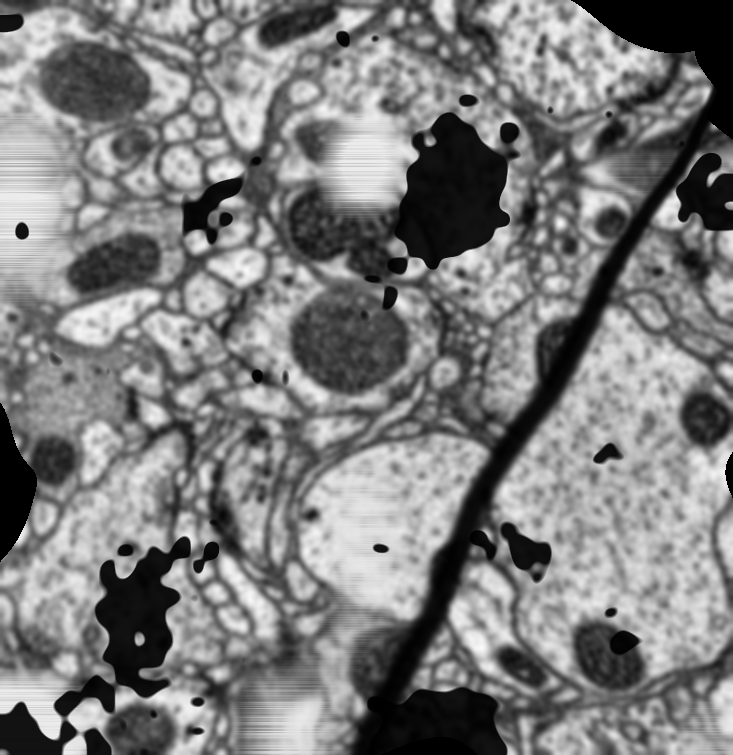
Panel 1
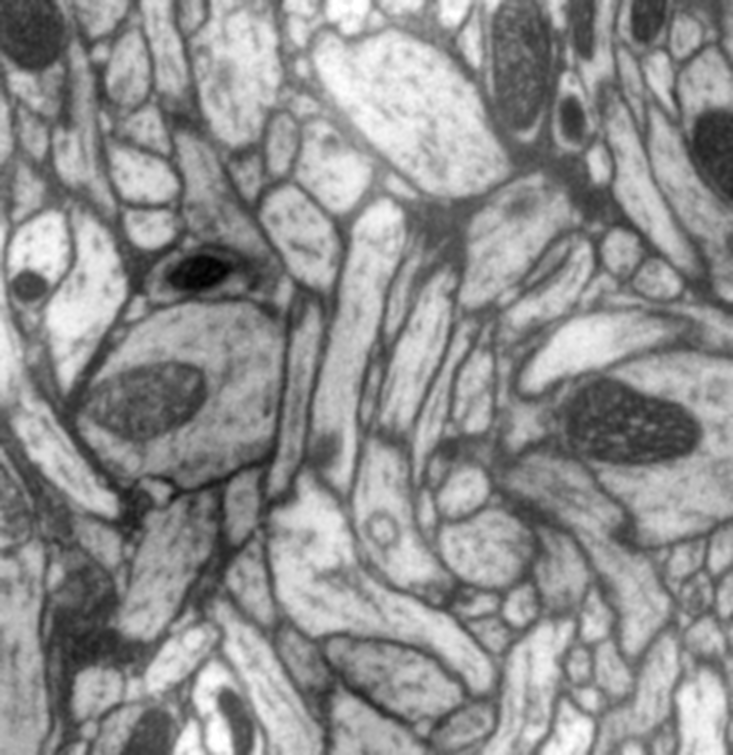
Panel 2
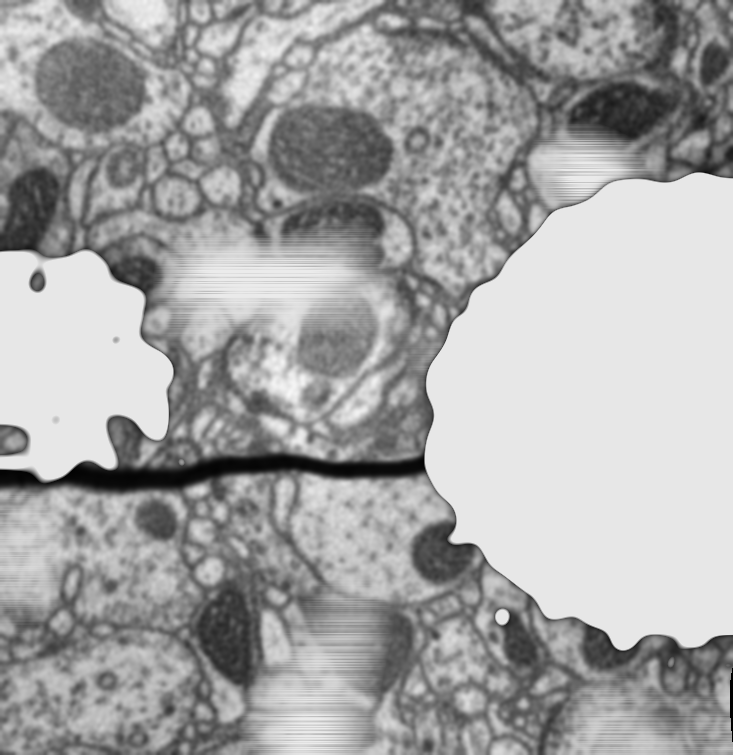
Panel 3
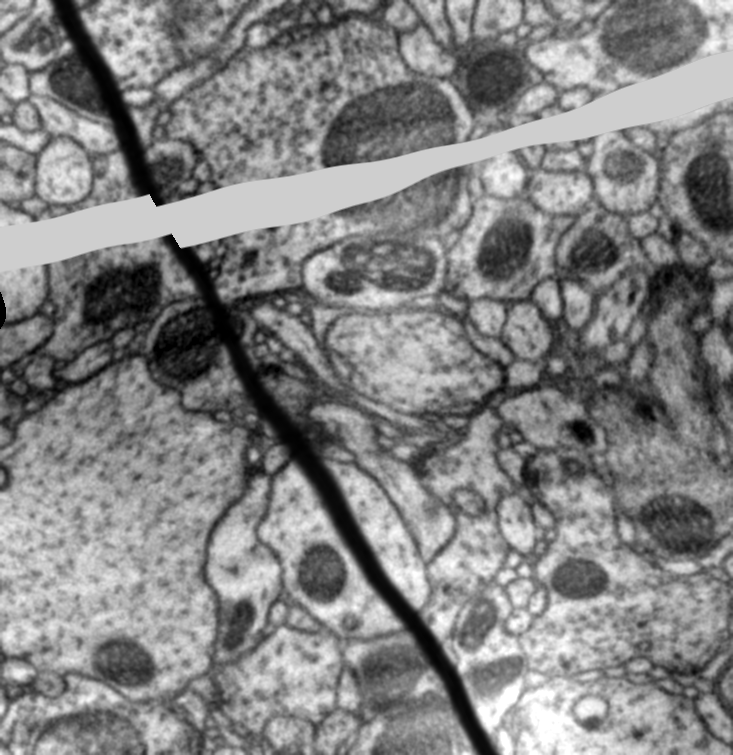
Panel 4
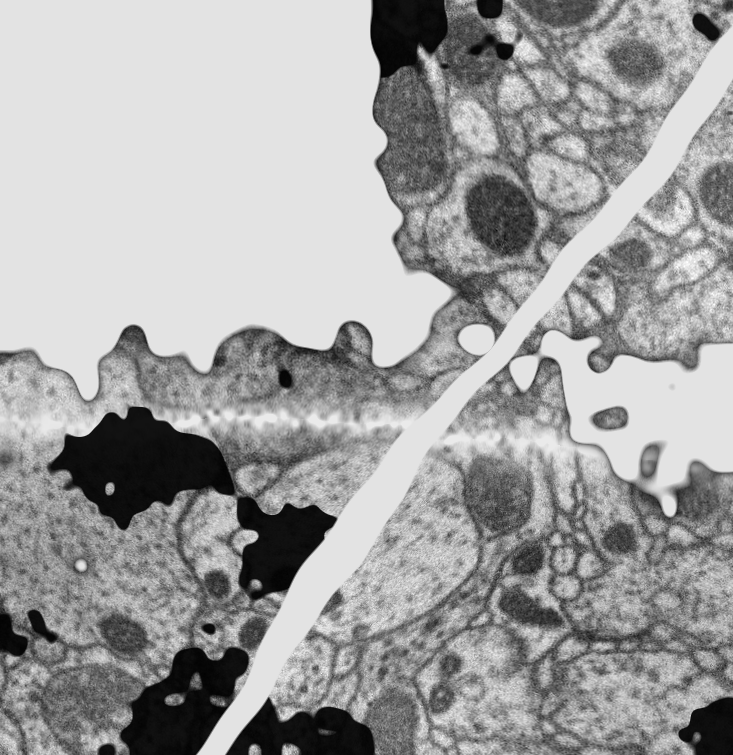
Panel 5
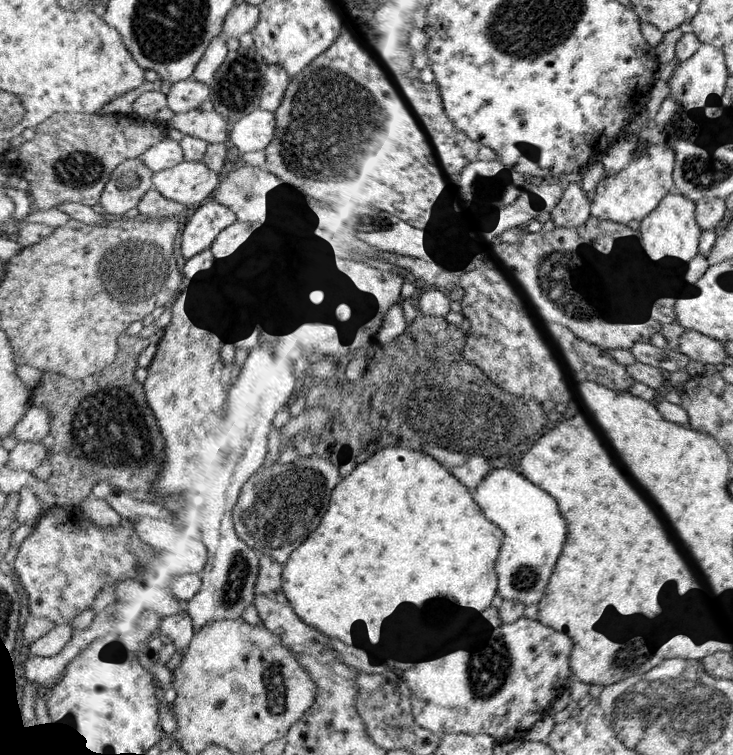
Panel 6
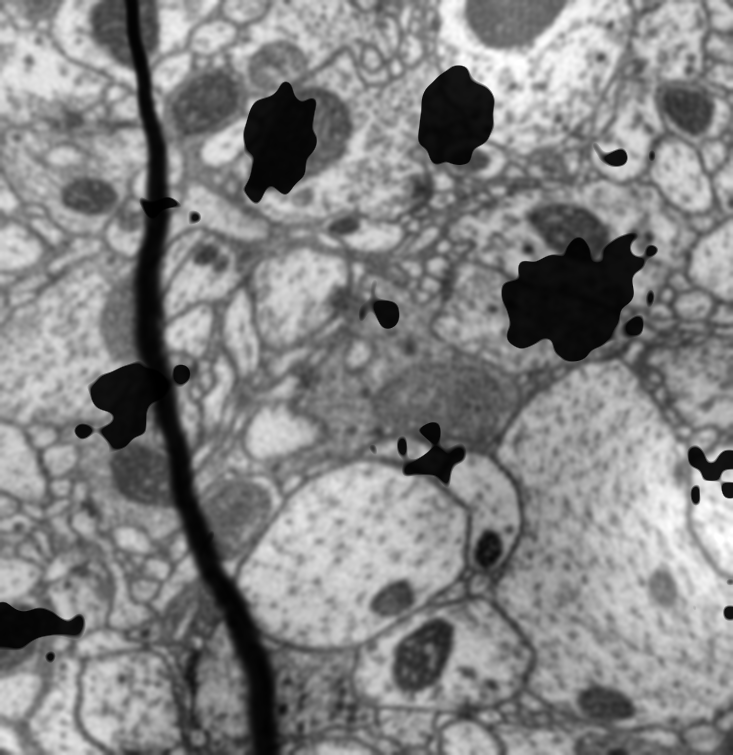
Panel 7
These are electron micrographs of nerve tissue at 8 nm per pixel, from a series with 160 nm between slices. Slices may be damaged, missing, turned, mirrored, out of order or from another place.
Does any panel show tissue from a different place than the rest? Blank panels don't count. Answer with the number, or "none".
2

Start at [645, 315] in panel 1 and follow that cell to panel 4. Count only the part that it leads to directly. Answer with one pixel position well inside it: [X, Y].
[90, 362]

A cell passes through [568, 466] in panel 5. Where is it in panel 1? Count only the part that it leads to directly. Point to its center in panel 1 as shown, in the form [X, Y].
[185, 527]

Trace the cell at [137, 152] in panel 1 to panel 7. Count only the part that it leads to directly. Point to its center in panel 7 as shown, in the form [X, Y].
[129, 234]

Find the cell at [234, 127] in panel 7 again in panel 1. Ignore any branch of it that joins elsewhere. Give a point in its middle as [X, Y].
[228, 172]

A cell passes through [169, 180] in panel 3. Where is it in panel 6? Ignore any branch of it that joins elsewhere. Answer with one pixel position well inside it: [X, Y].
[190, 183]

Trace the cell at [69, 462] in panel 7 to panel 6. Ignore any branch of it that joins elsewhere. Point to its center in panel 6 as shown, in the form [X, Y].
[34, 425]

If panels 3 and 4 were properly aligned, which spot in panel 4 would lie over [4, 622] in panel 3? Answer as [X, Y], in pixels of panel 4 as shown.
[711, 667]

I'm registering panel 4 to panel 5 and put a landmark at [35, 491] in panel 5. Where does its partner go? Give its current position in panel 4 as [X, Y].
[43, 542]

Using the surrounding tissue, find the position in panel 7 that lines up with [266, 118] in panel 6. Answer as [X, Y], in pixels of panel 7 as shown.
[235, 134]

